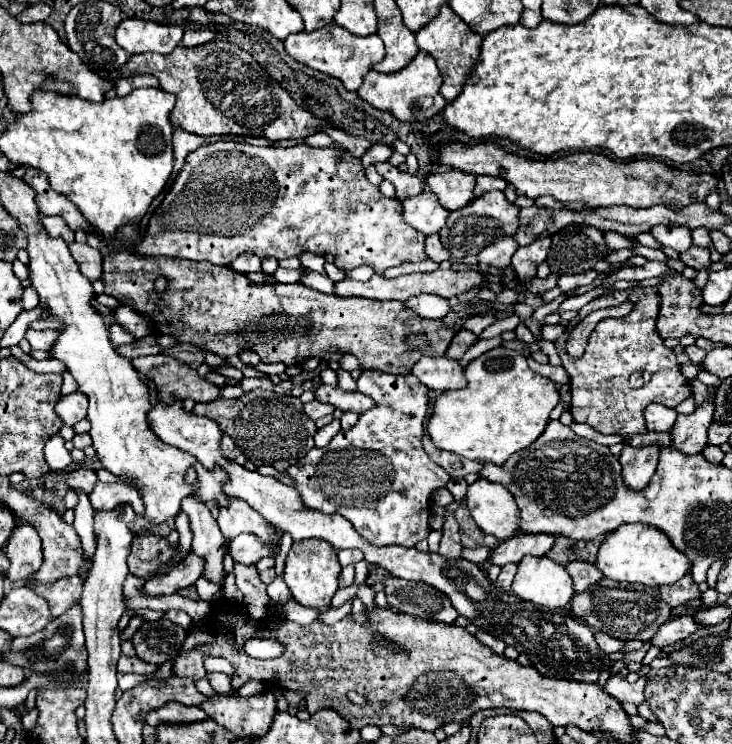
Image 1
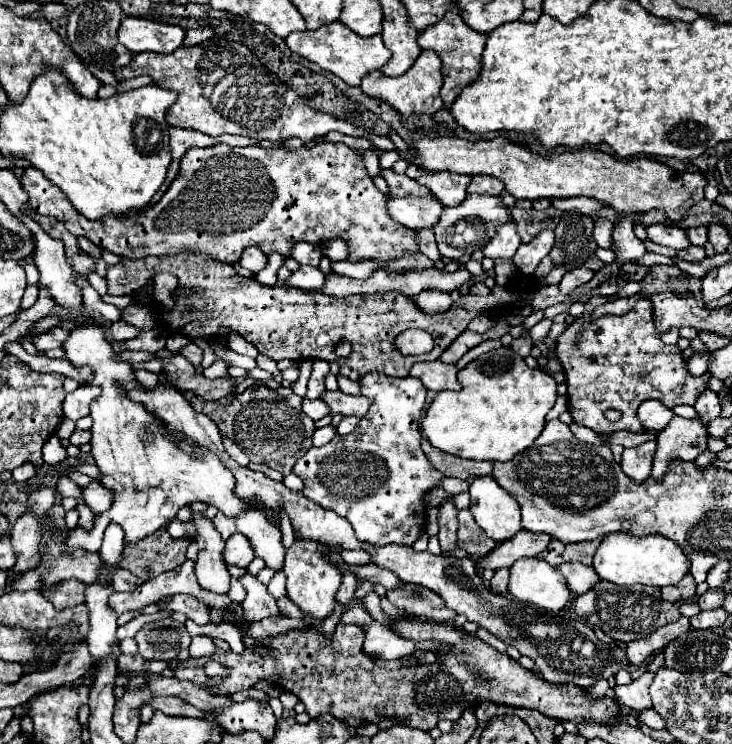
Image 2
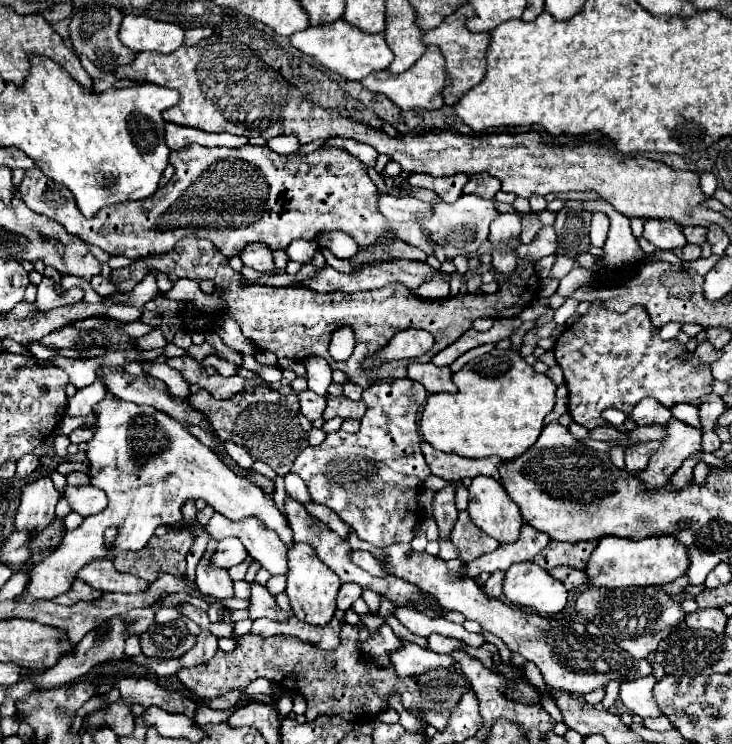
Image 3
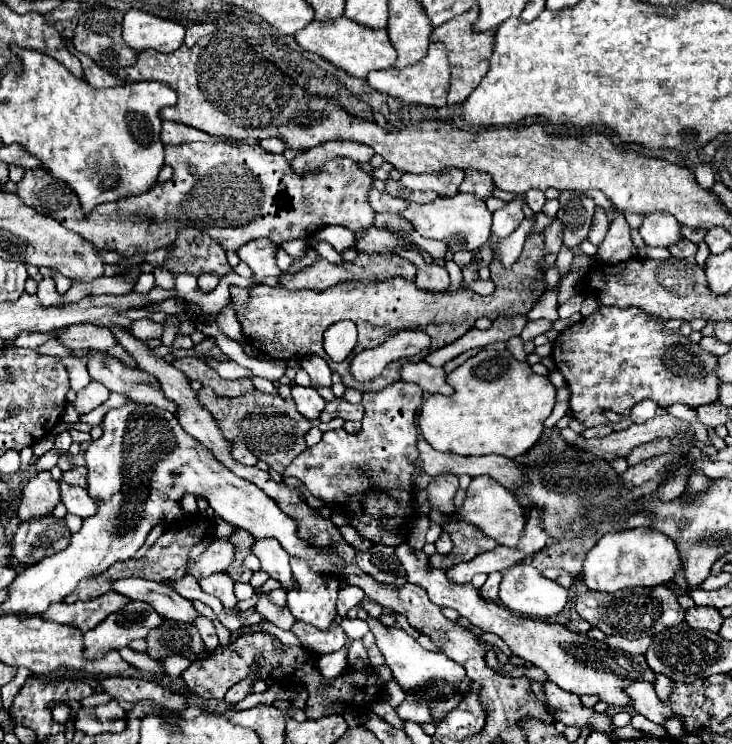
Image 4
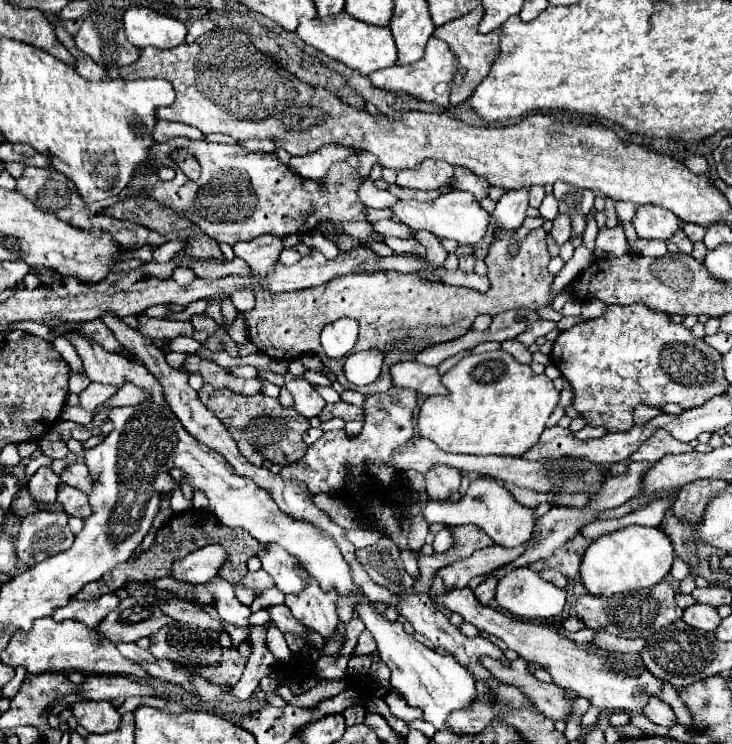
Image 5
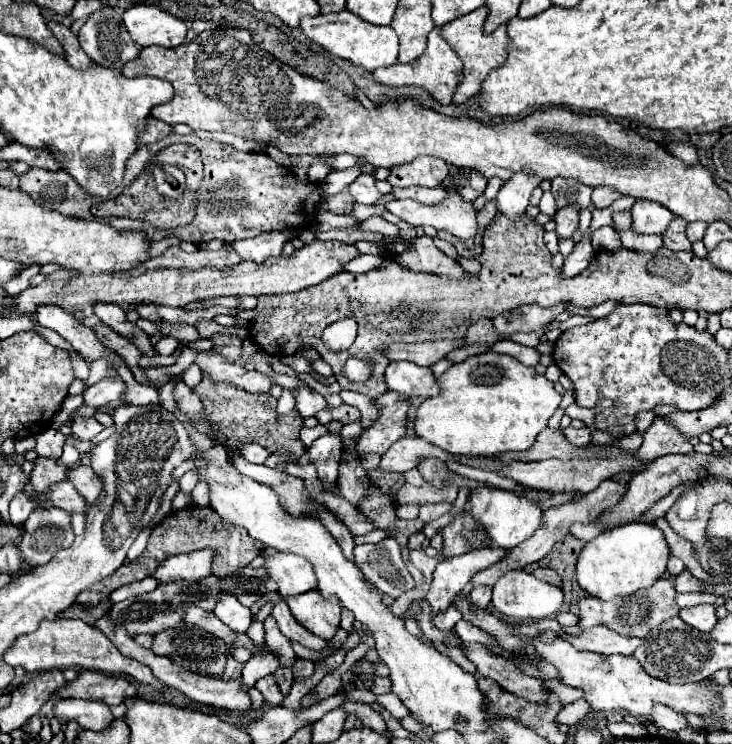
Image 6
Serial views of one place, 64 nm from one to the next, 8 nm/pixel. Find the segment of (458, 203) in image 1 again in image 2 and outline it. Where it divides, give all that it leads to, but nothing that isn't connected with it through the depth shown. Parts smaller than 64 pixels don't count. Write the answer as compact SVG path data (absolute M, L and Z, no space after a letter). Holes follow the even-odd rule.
M432 172L418 178L422 186L426 186L442 206L456 206L460 204L468 194L466 188L472 182L466 174L454 174L454 172Z

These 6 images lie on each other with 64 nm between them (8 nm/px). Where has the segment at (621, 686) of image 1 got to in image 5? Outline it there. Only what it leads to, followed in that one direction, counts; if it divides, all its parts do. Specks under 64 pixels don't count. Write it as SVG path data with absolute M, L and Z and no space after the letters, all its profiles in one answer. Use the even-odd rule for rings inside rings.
M648 700L648 704L644 706L644 712L642 712L650 722L654 724L660 724L660 726L672 726L676 724L676 714L672 710L672 706L668 706L666 702L662 700Z

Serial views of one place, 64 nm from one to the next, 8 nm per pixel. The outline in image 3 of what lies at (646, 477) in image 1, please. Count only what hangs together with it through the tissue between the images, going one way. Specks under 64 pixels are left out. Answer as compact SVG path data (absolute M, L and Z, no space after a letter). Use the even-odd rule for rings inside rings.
M644 442L644 444L634 444L626 448L626 458L624 458L624 470L632 476L638 476L644 472L648 466L650 456L662 446L662 442Z

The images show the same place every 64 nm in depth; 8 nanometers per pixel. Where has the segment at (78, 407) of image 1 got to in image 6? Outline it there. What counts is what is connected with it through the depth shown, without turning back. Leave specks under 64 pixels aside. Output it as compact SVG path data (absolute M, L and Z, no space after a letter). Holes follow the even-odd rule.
M118 376L116 378L104 378L104 380L92 384L90 388L84 390L84 394L82 394L84 404L92 406L92 408L100 408L100 406L104 406L108 402L118 400L122 396L124 388L126 386L124 386L122 378L118 378Z

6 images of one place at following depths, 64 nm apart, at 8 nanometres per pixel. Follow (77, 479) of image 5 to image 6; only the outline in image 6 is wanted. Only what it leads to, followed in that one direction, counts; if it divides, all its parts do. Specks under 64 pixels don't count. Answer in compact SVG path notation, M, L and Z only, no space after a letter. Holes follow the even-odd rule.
M89 457L81 458L78 468L70 468L68 478L78 488L78 492L86 498L88 504L100 496L100 478L94 474Z

